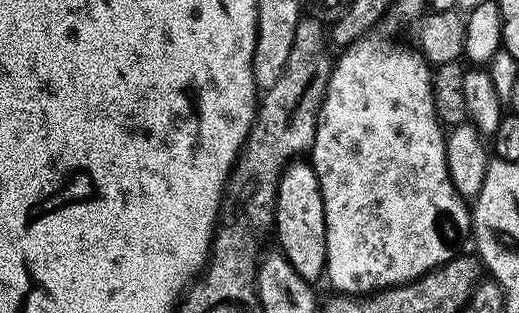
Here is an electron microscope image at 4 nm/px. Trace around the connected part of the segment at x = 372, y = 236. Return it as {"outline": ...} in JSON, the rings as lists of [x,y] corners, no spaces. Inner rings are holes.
{"outline":[[[373,32],[358,39],[354,44],[343,47],[344,54],[335,59],[332,75],[324,93],[318,116],[318,128],[314,136],[314,144],[310,151],[310,161],[318,176],[318,184],[322,192],[322,204],[326,216],[326,256],[328,269],[326,282],[333,286],[336,294],[363,296],[378,290],[387,290],[390,286],[401,286],[404,282],[412,282],[429,274],[434,268],[446,264],[456,257],[460,246],[471,235],[472,211],[469,203],[457,192],[452,183],[446,160],[445,127],[440,125],[440,117],[436,114],[436,105],[432,95],[432,75],[429,63],[425,61],[419,49],[408,46],[395,46],[388,38],[379,38],[379,33]]]}

